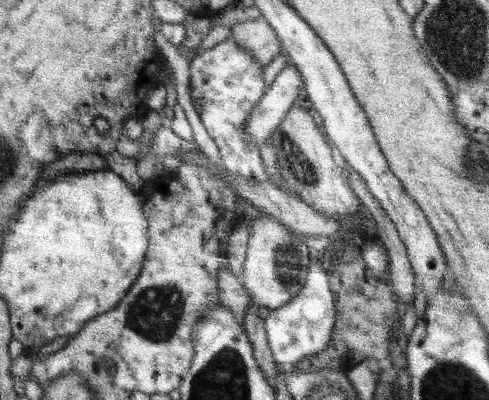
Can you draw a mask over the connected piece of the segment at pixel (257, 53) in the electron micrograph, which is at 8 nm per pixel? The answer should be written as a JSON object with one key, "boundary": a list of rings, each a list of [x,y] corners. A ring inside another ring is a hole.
{"boundary":[[[262,17],[234,24],[231,29],[229,37],[235,45],[248,51],[262,68],[282,52],[281,43],[270,23]]]}

